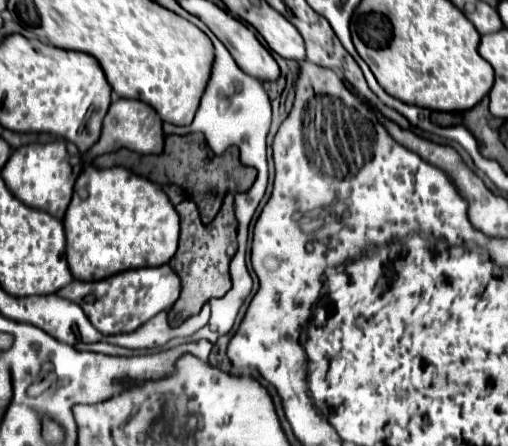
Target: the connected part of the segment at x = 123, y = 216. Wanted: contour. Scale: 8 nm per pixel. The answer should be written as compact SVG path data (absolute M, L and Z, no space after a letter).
M84 167L62 223L66 231L66 261L80 281L98 281L138 267L160 267L178 249L180 217L168 195L156 183L124 167Z

